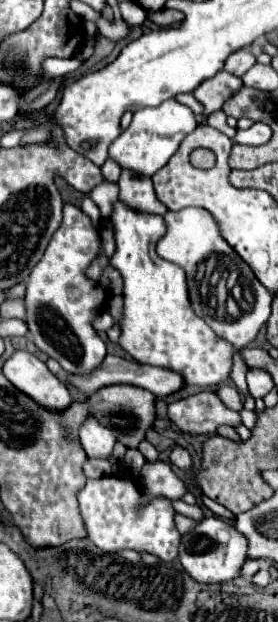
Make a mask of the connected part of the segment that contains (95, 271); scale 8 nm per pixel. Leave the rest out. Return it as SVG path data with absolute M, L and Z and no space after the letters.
M103 254L92 261L86 270L86 276L92 280L98 281L104 269L109 265L110 259Z

